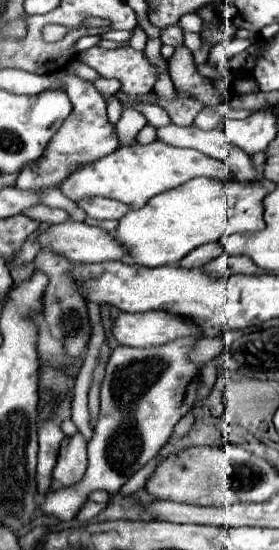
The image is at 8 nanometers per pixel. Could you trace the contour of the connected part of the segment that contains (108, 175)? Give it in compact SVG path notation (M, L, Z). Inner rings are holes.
M154 140L152 144L144 144L144 146L142 144L120 146L116 152L112 152L112 156L104 156L102 160L97 160L94 164L72 173L60 185L60 189L74 202L78 202L84 196L104 196L104 198L120 200L130 208L140 208L152 196L178 188L180 184L198 176L224 180L224 182L234 180L234 176L230 174L224 162L204 156L202 152L196 152L192 148L176 148L160 140Z

